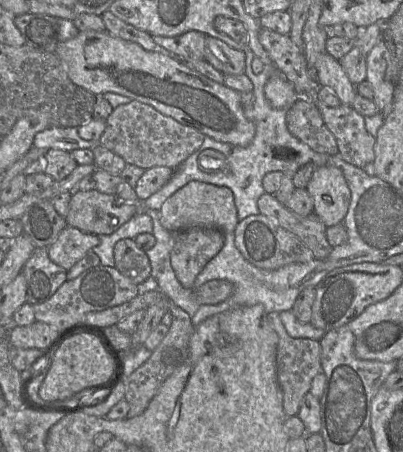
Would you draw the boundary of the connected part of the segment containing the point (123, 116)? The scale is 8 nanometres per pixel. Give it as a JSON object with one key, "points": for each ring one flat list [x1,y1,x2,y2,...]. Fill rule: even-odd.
{"points":[[137,100,115,107,105,122,106,127,99,144,120,156,126,163,145,170,155,166,177,169,202,146,206,136,196,128,181,124,151,105]]}

